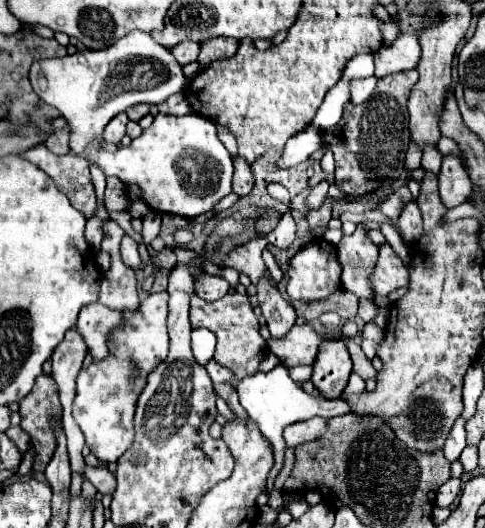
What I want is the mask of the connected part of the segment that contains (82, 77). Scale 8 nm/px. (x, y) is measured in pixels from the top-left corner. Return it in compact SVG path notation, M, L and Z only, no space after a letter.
M131 31L129 35L125 35L123 39L113 43L109 49L101 49L101 51L85 49L85 51L77 51L75 55L67 55L61 59L37 61L31 65L29 79L31 79L35 93L47 105L59 109L61 115L65 117L65 121L69 123L69 129L71 129L69 145L71 145L73 153L81 151L81 147L85 147L85 143L89 143L89 139L93 139L93 135L101 135L105 125L115 115L119 115L139 103L159 105L165 99L169 99L171 95L181 93L185 87L185 81L187 81L181 65L177 63L177 59L173 59L173 53L169 49L165 49L163 45L159 45L147 31Z

